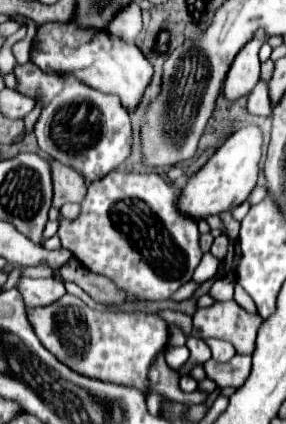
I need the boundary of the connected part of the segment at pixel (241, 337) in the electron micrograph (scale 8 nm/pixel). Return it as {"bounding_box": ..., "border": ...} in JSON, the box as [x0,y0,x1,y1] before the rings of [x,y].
{"bounding_box":[192,299,262,355],"border":[[[234,299],[224,303],[214,303],[206,309],[198,309],[192,317],[192,333],[198,339],[224,339],[230,341],[238,353],[250,355],[254,351],[254,341],[262,317],[244,311]]]}

